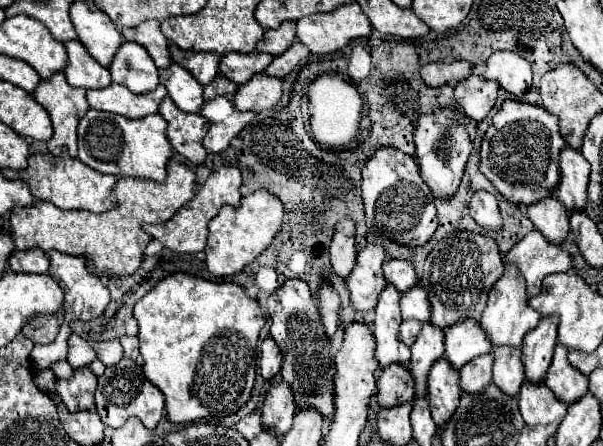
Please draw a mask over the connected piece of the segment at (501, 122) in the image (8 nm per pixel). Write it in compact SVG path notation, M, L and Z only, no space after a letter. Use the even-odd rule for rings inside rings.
M504 100L482 140L480 172L494 184L504 200L516 206L536 204L554 196L558 190L558 154L564 146L566 142L560 136L558 118L554 114L542 106Z

